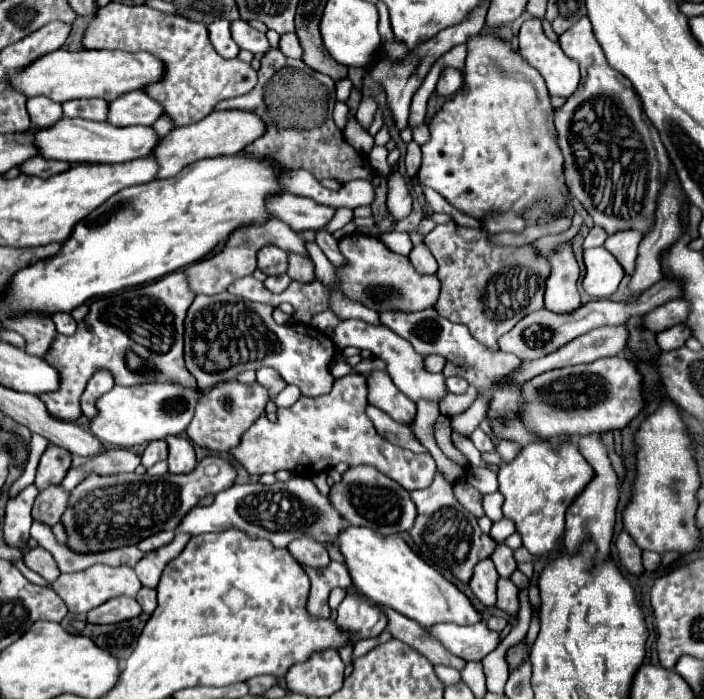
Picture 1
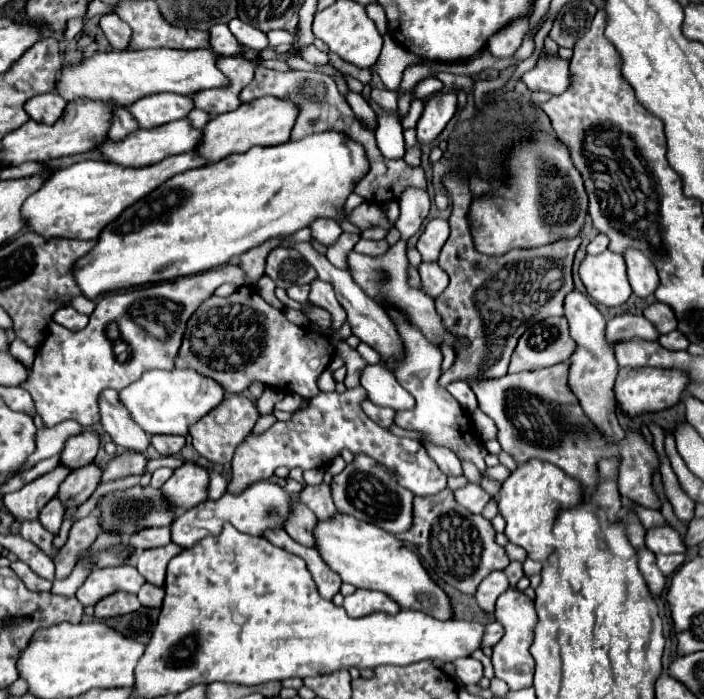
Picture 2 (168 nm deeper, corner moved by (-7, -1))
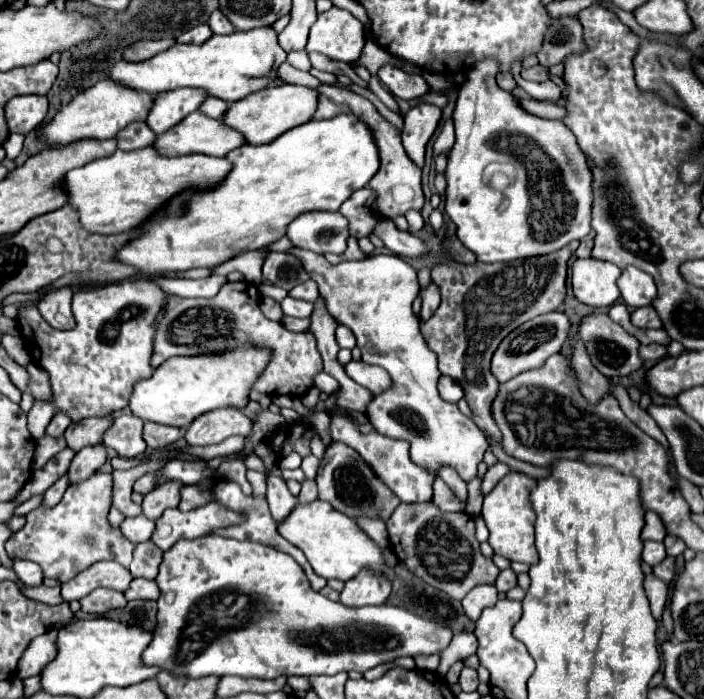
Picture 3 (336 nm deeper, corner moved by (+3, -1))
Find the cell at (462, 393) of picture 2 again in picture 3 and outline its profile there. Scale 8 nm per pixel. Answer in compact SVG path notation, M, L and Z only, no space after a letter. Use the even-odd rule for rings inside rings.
M442 376L440 380L438 380L438 392L440 392L440 396L446 400L446 402L458 402L458 400L462 400L462 396L464 396L464 392L462 392L462 388L460 388L460 384L456 384L452 378L448 378L448 376Z

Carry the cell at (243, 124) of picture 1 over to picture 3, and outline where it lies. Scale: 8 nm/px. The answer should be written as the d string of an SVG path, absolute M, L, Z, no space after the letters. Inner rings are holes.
M282 84L276 88L264 88L260 92L252 92L250 96L236 100L230 104L228 112L224 114L222 122L230 126L232 130L240 132L246 140L246 144L258 146L258 144L268 144L282 136L284 132L308 122L312 118L312 112L316 110L316 92L306 88L306 86L296 86L296 84Z

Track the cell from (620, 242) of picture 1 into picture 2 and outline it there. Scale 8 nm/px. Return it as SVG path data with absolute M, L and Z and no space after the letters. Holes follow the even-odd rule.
M630 248L624 254L624 260L628 266L628 280L634 294L640 298L648 298L650 294L654 294L660 280L654 264L646 256L642 256L642 252L636 252L634 248Z

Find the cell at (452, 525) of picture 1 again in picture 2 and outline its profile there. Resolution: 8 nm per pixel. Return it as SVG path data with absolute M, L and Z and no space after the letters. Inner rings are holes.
M442 490L434 496L414 498L414 524L410 530L398 534L402 542L408 542L418 550L422 562L436 572L436 576L458 588L464 594L474 594L478 584L494 570L508 566L508 556L502 546L494 542L494 528L490 520L480 514L466 512L452 496L452 490Z

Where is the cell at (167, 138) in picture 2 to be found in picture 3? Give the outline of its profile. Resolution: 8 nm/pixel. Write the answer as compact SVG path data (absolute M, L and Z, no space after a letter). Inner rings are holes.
M192 112L174 128L156 136L152 148L162 156L180 156L180 154L208 154L208 156L226 156L228 150L234 150L244 144L244 138L236 130L224 126L220 120L212 120L200 112Z

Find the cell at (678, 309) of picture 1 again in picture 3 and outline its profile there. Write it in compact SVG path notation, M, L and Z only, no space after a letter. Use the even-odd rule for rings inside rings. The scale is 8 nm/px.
M642 306L642 308L636 308L630 316L632 324L638 326L638 328L662 328L660 324L660 316L656 314L656 310L652 306Z

